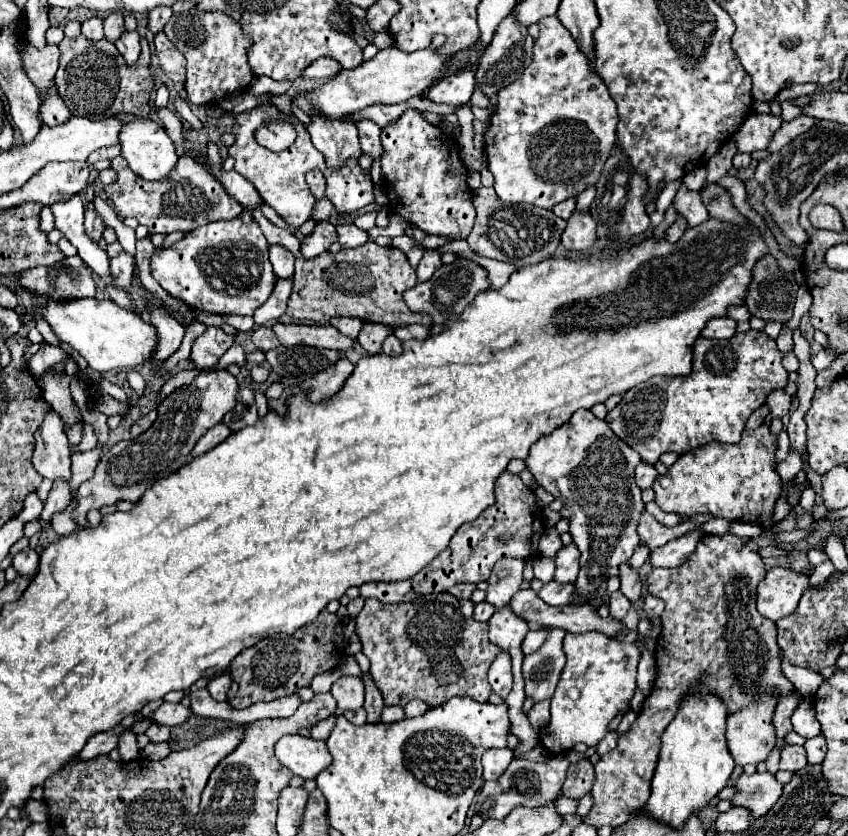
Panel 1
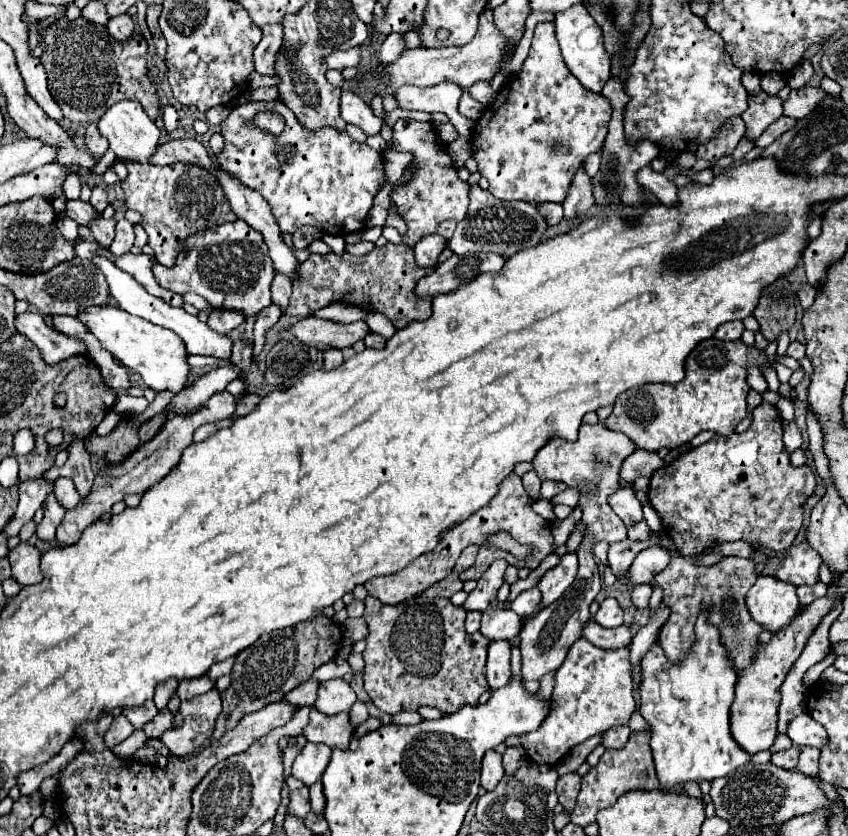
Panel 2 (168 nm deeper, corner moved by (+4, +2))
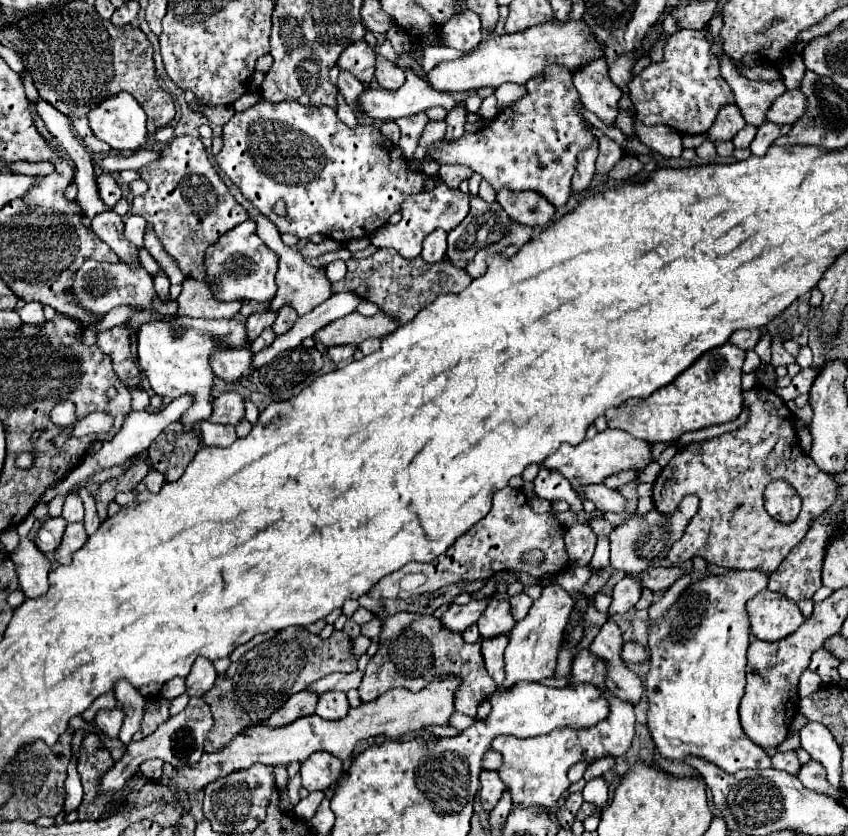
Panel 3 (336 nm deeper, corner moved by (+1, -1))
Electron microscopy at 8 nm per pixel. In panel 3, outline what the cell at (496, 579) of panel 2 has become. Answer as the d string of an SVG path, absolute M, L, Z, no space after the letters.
M491 596L481 598L481 600L471 598L471 602L465 606L451 604L449 610L441 616L441 622L445 622L445 626L453 632L463 632L465 628L469 628L471 624L475 624L479 620L479 616L483 614L489 600L491 600Z

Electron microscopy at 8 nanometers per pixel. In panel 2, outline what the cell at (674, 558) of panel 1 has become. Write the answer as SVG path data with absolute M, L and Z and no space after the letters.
M658 545L644 549L642 553L636 555L636 559L626 575L628 587L650 583L650 579L654 579L654 575L658 575L668 563L670 563L670 553L666 549L662 549Z

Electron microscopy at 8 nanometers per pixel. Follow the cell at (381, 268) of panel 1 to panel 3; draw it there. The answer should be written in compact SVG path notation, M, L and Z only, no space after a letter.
M381 248L369 258L347 260L345 280L331 286L331 292L355 292L359 298L373 302L383 314L393 318L399 326L407 324L417 312L429 306L439 294L457 294L469 286L465 270L455 268L451 262L429 264L423 258L401 258L393 248Z

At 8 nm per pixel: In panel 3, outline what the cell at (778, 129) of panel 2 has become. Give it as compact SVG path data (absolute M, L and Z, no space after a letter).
M765 122L759 130L757 130L757 136L755 140L751 142L751 154L755 156L761 156L767 152L767 148L779 138L779 136L785 136L791 132L791 124L775 124L775 122Z

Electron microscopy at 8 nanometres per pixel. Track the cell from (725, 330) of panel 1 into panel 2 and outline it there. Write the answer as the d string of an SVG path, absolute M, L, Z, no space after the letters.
M730 321L730 323L720 325L714 337L716 339L722 339L722 341L736 341L736 339L742 337L742 333L744 333L742 321Z

